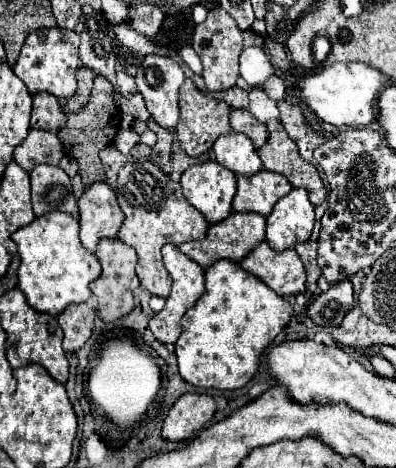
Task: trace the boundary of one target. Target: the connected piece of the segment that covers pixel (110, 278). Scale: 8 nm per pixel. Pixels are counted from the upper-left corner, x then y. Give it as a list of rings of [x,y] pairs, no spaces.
[[[103,238],[97,244],[95,256],[99,258],[103,272],[97,280],[91,282],[91,292],[97,298],[97,310],[99,310],[99,318],[103,322],[113,322],[125,314],[129,314],[133,310],[133,294],[129,290],[129,282],[135,276],[135,266],[137,266],[137,252],[129,246],[119,242],[117,238]]]

